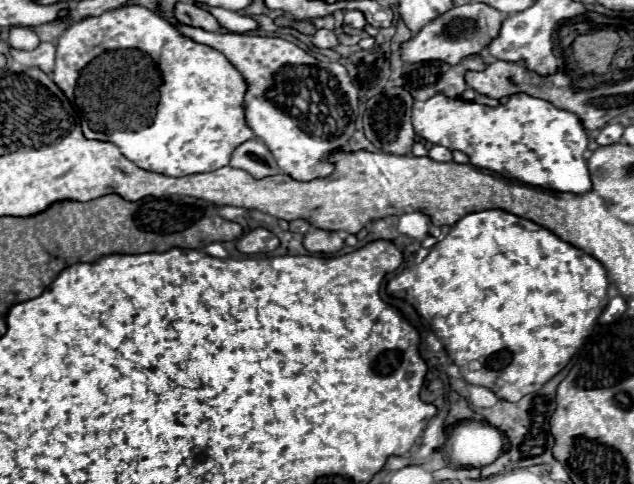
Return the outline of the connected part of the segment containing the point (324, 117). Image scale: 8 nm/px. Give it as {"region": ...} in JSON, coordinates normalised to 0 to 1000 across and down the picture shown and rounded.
{"region":[[[267,37],[267,45],[298,83],[355,112],[355,120],[380,149],[383,165],[393,174],[386,190],[386,252],[431,314],[437,343],[450,360],[487,376],[525,355],[516,318],[550,306],[550,285],[560,273],[560,244],[566,236],[563,182],[541,132],[503,128],[462,87],[437,74],[326,66],[282,50],[279,37]]]}

